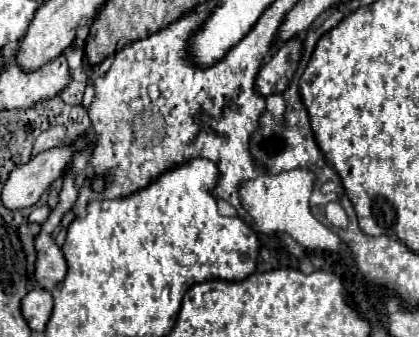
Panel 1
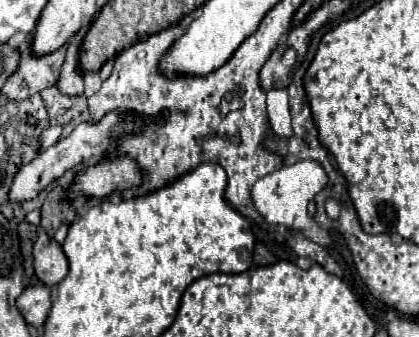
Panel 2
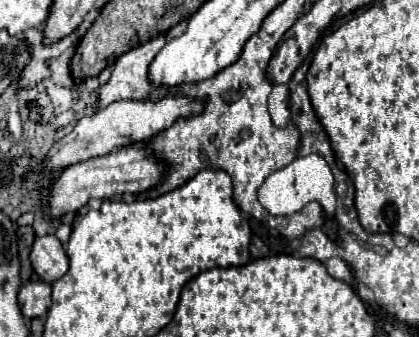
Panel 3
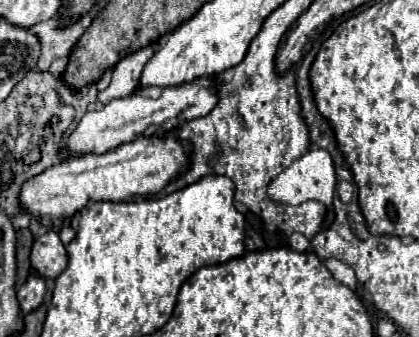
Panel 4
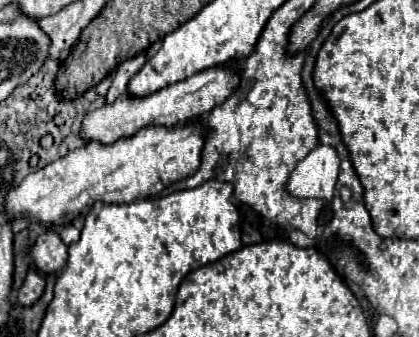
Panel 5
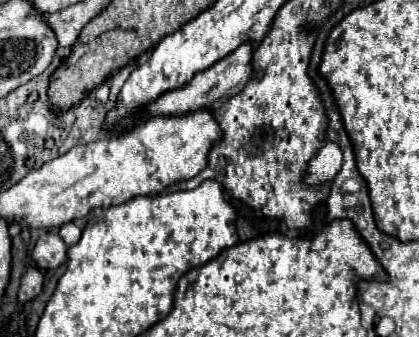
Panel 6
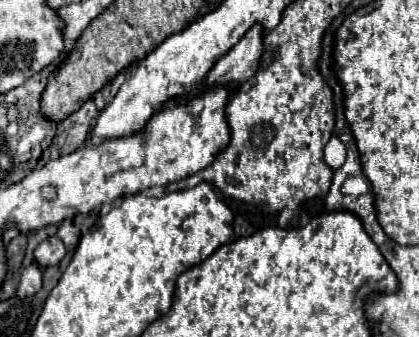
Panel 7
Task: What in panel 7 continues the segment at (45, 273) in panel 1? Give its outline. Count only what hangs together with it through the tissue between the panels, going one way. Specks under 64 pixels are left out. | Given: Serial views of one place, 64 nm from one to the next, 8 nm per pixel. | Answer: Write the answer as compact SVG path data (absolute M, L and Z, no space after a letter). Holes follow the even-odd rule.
M48 236L36 250L34 250L34 256L36 256L36 262L46 268L46 266L54 266L58 264L66 254L66 248L62 244L62 240L58 236Z

